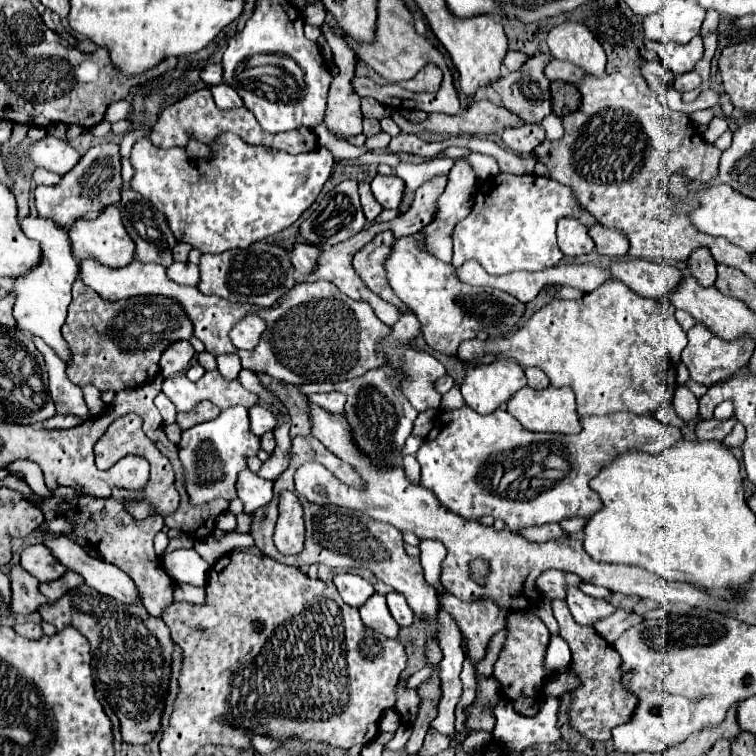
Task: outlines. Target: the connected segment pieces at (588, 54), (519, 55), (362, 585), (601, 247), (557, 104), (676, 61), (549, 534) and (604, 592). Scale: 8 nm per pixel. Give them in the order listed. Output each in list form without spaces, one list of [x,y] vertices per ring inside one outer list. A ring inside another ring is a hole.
[[[566,21],[548,33],[548,47],[556,59],[570,61],[590,75],[604,71],[606,53],[598,39],[582,23]]]
[[[508,51],[503,60],[503,67],[508,71],[516,71],[522,67],[529,55],[519,51]]]
[[[340,573],[332,581],[338,587],[344,603],[348,603],[352,607],[360,607],[370,595],[374,595],[374,587],[366,579],[362,579],[360,575]]]
[[[598,223],[598,225],[590,227],[590,237],[594,239],[600,255],[608,255],[610,259],[618,259],[628,253],[630,243],[628,243],[626,235],[618,229],[610,229],[610,227],[604,227]]]
[[[552,81],[552,113],[564,117],[580,107],[580,91],[572,83]]]
[[[694,37],[690,43],[686,45],[678,45],[678,43],[666,43],[660,45],[656,41],[646,41],[646,47],[652,49],[660,63],[670,69],[674,75],[682,75],[686,71],[692,71],[696,61],[704,55],[704,47],[702,47],[702,37]]]
[[[546,523],[546,525],[538,525],[538,527],[524,527],[518,531],[522,537],[526,537],[528,541],[550,541],[550,539],[558,539],[564,535],[564,531],[560,529],[558,523]]]
[[[583,581],[580,583],[579,588],[584,594],[596,598],[607,598],[611,594],[610,590],[602,586],[597,586]]]

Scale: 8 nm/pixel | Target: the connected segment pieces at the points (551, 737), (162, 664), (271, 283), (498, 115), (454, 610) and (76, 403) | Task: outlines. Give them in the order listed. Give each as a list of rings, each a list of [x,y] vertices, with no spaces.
[[[545,697],[541,701],[538,715],[524,717],[512,709],[512,703],[502,699],[494,707],[496,727],[492,731],[494,743],[504,751],[524,751],[536,743],[554,743],[558,739],[559,701],[556,697]]]
[[[86,585],[74,591],[88,595],[88,599],[64,599],[62,595],[50,609],[42,607],[40,617],[58,631],[70,625],[90,641],[94,685],[120,719],[122,739],[132,745],[148,743],[160,729],[160,715],[170,679],[172,639],[168,627],[160,617],[148,615],[140,603],[122,605]]]
[[[258,241],[248,249],[230,249],[218,255],[200,257],[200,281],[198,289],[206,295],[218,295],[226,301],[254,303],[260,307],[270,307],[276,299],[286,295],[296,285],[294,267],[290,263],[288,251],[266,241]]]
[[[474,101],[462,115],[430,113],[428,119],[420,123],[412,123],[404,119],[398,111],[392,113],[392,119],[404,133],[428,131],[428,133],[444,133],[444,135],[478,135],[478,133],[490,135],[506,127],[520,125],[518,115],[490,101]]]
[[[444,595],[440,601],[446,611],[458,621],[462,637],[466,637],[468,641],[468,653],[472,663],[480,661],[492,635],[506,627],[506,617],[510,615],[510,611],[486,597],[474,603],[462,603],[454,595]]]
[[[32,337],[32,341],[34,341],[36,349],[44,355],[44,361],[48,365],[50,393],[52,393],[52,399],[56,403],[56,411],[80,415],[86,421],[88,419],[88,407],[86,407],[84,395],[82,395],[82,389],[78,385],[72,385],[66,379],[66,363],[40,337]]]

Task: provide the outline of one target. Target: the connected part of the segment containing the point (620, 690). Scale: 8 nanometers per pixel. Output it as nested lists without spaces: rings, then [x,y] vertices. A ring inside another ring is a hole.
[[[554,599],[552,601],[552,611],[554,617],[560,625],[560,635],[566,639],[566,643],[572,649],[572,665],[578,675],[582,675],[582,687],[578,687],[572,695],[572,705],[570,705],[570,723],[580,735],[592,739],[592,741],[608,741],[612,739],[612,729],[618,725],[624,725],[632,719],[638,697],[630,693],[624,683],[622,683],[622,671],[620,671],[620,655],[616,649],[606,643],[594,627],[588,625],[578,625],[574,617],[570,615],[570,609],[564,599]]]

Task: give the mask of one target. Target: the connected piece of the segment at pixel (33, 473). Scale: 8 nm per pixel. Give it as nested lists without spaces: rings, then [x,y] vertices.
[[[18,460],[6,468],[11,472],[19,471],[24,474],[26,483],[41,498],[48,497],[51,492],[47,489],[40,467],[31,461]]]

